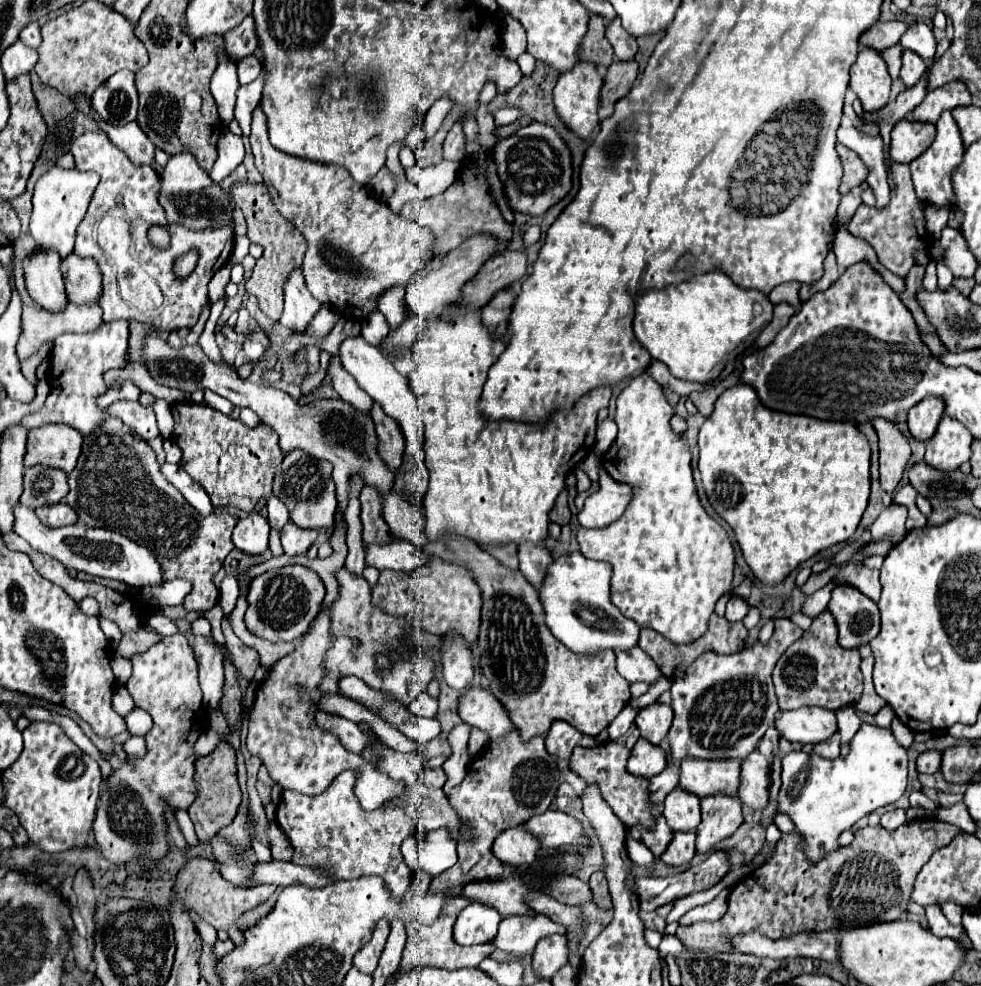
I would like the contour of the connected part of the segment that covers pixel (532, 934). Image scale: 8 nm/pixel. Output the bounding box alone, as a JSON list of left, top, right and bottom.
[491,915,561,955]

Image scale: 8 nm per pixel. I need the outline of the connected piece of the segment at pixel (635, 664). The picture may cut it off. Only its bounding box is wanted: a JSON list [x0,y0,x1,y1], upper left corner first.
[615,647,661,685]

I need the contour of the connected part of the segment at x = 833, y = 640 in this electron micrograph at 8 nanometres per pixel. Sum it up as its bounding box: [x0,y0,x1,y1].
[775,611,863,711]

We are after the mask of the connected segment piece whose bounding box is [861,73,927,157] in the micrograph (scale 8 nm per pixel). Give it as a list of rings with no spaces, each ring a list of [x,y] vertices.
[[[927,73],[925,77],[921,77],[921,81],[909,89],[905,89],[893,103],[887,103],[881,111],[877,113],[863,113],[861,119],[863,121],[873,121],[879,125],[879,135],[885,143],[885,157],[889,153],[889,135],[891,135],[891,129],[897,121],[905,119],[927,95]]]

